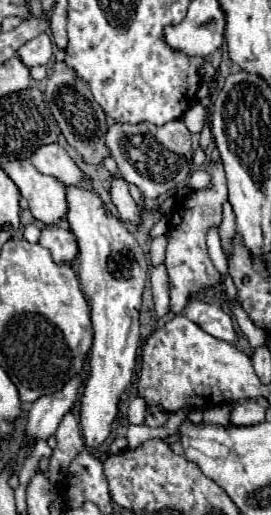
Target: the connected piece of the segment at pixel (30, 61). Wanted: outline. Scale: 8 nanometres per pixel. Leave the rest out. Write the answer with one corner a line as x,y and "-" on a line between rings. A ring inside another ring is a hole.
47,33
37,35
35,39
21,45
17,51
17,57
23,61
25,67
47,65
51,55
53,55
53,45
51,45
51,37

